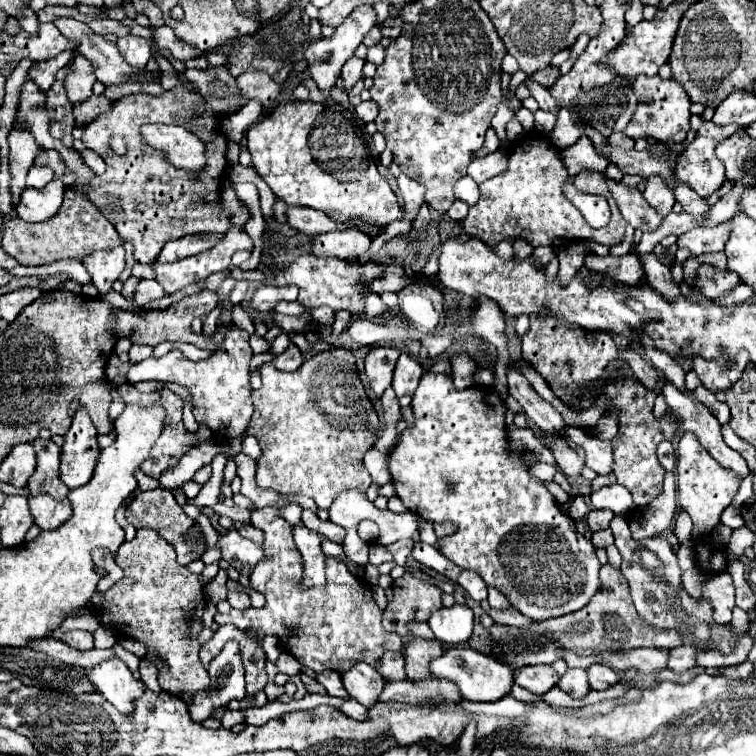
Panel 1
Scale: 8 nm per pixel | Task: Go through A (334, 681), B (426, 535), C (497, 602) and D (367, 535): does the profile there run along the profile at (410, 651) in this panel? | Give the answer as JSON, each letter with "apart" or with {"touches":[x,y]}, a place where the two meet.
{"A":"apart","B":"apart","C":"apart","D":"apart"}

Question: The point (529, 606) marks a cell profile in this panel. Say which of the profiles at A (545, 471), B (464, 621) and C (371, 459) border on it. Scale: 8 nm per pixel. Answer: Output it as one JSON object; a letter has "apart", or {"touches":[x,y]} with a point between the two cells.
{"A":{"touches":[536,475]},"B":"apart","C":{"touches":[388,467]}}

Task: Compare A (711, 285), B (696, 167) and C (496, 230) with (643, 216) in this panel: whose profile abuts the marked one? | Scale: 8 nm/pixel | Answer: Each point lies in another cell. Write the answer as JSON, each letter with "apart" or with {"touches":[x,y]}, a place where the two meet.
{"A":"apart","B":"apart","C":{"touches":[615,200]}}

